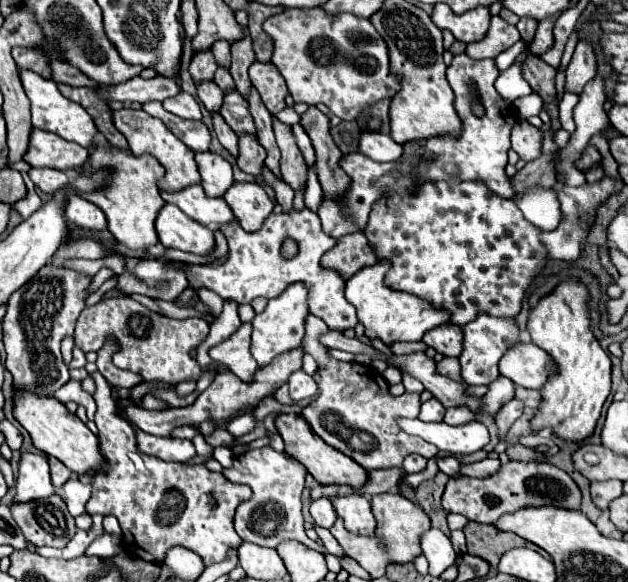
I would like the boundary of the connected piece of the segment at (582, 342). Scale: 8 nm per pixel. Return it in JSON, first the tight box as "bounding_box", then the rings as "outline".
{"bounding_box":[527,279,611,441],"outline":[[[567,279],[561,281],[549,295],[541,297],[529,311],[527,331],[531,341],[547,351],[559,365],[559,373],[553,375],[541,389],[543,401],[531,421],[535,433],[551,429],[551,433],[571,441],[589,437],[603,411],[605,399],[611,393],[611,359],[591,331],[589,299],[591,295],[585,283]]]}

